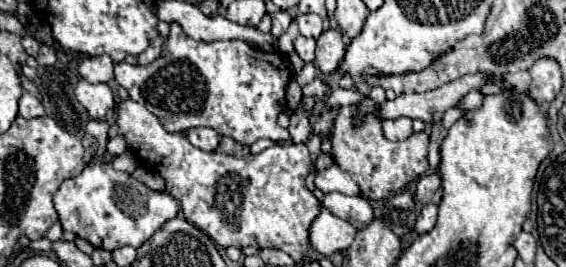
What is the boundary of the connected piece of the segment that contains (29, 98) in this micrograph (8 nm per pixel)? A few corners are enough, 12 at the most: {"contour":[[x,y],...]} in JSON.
{"contour":[[23,93],[19,115],[25,119],[43,117],[45,109],[37,97]]}

